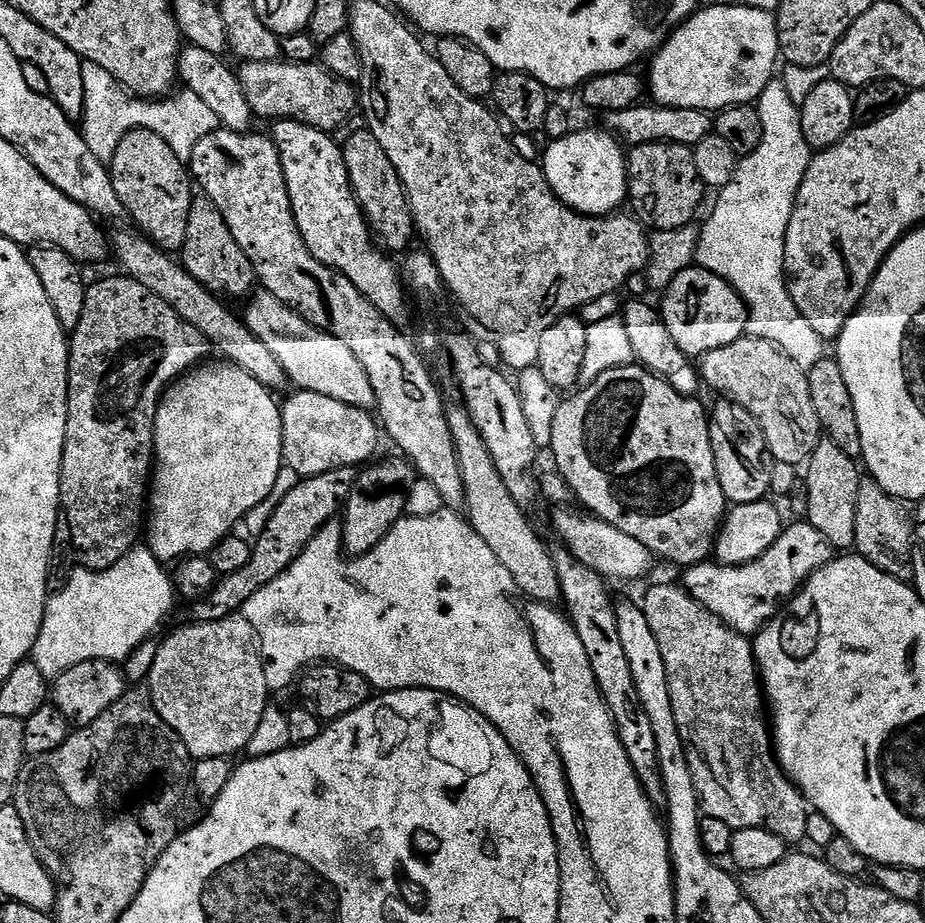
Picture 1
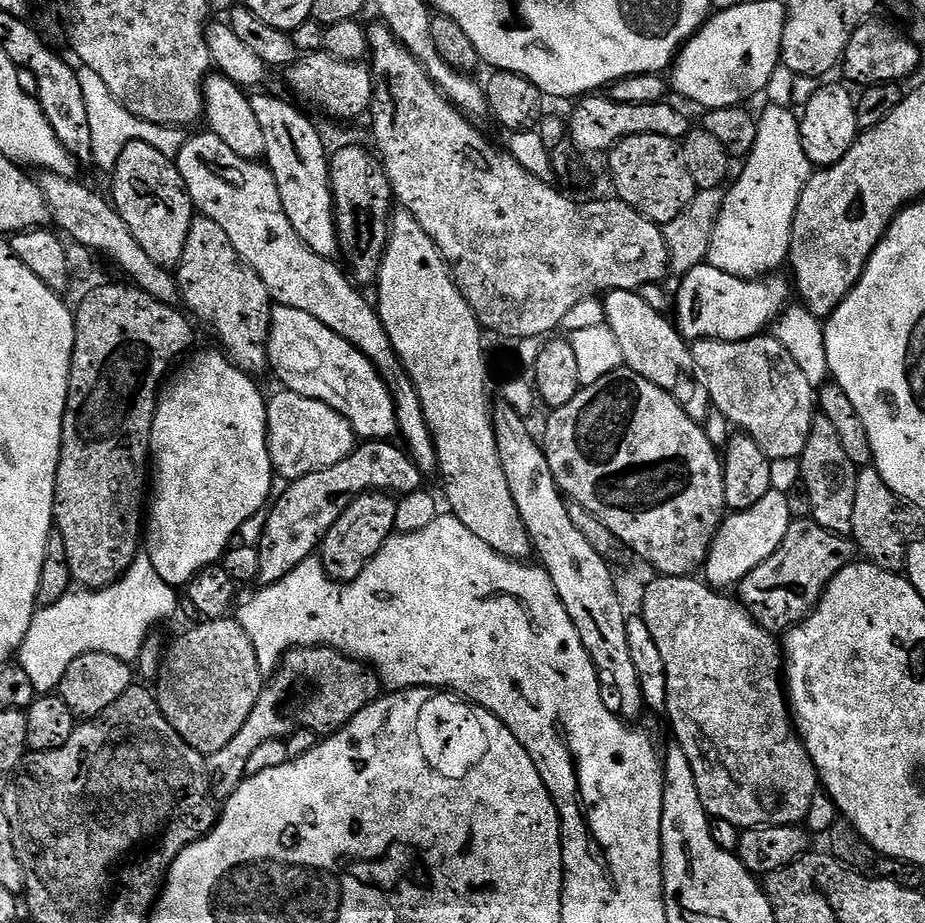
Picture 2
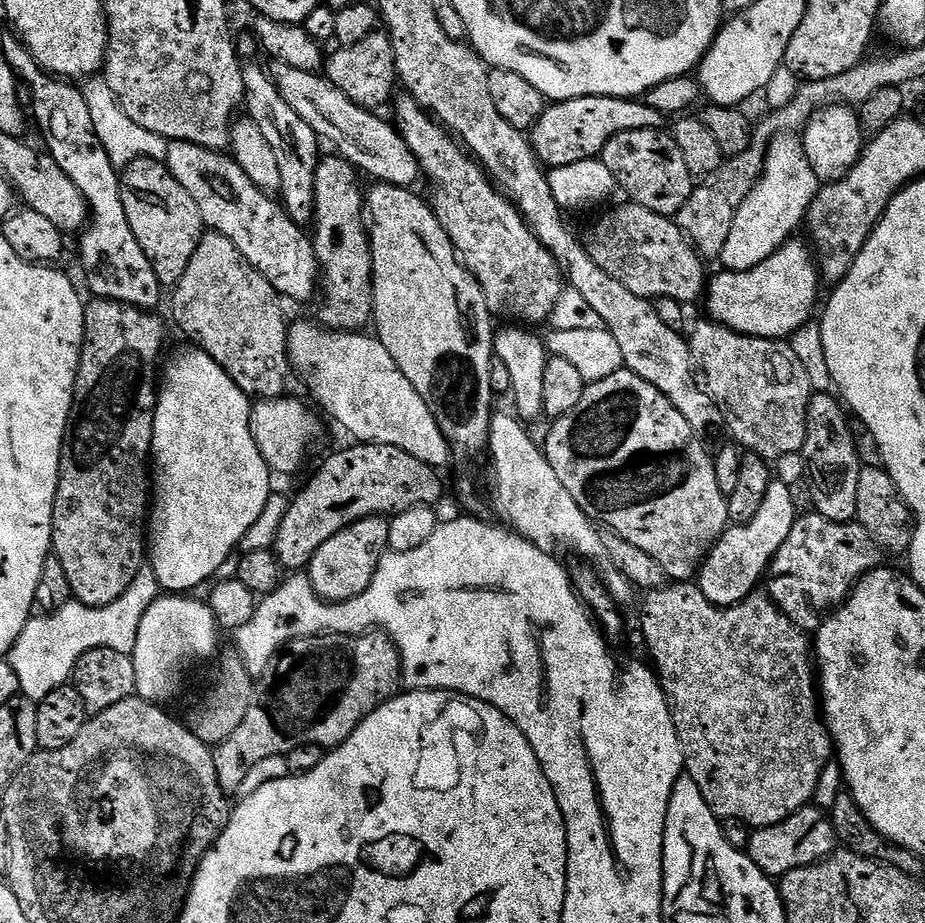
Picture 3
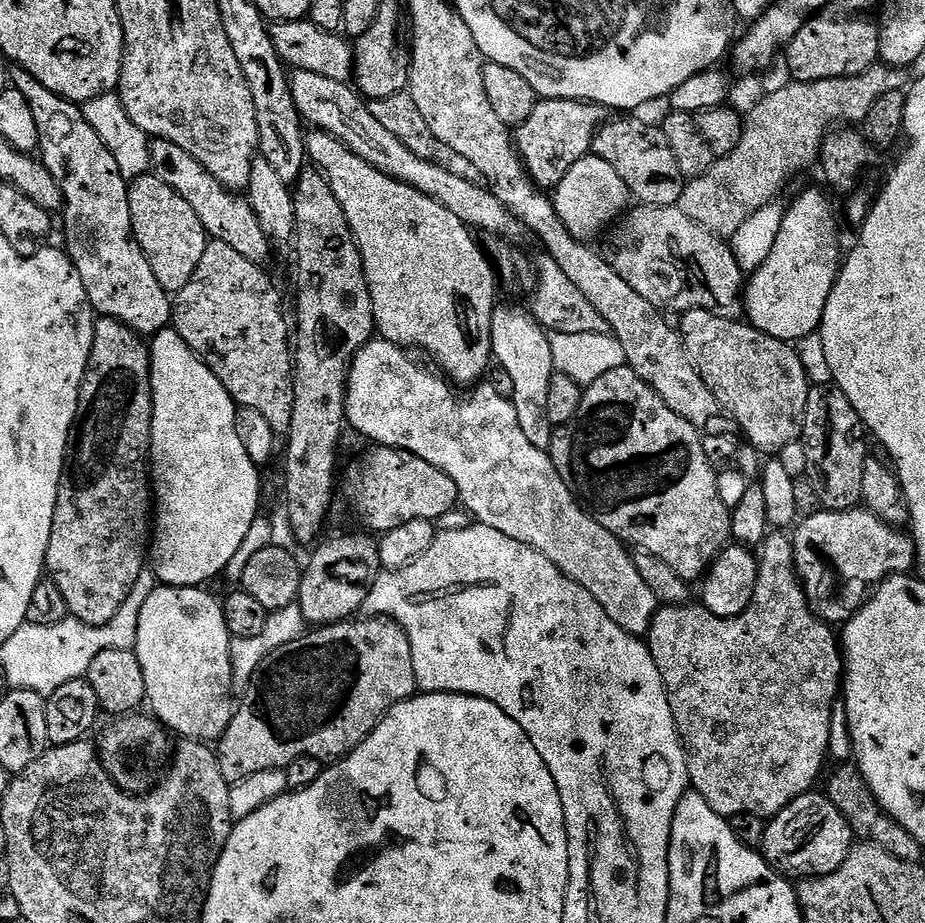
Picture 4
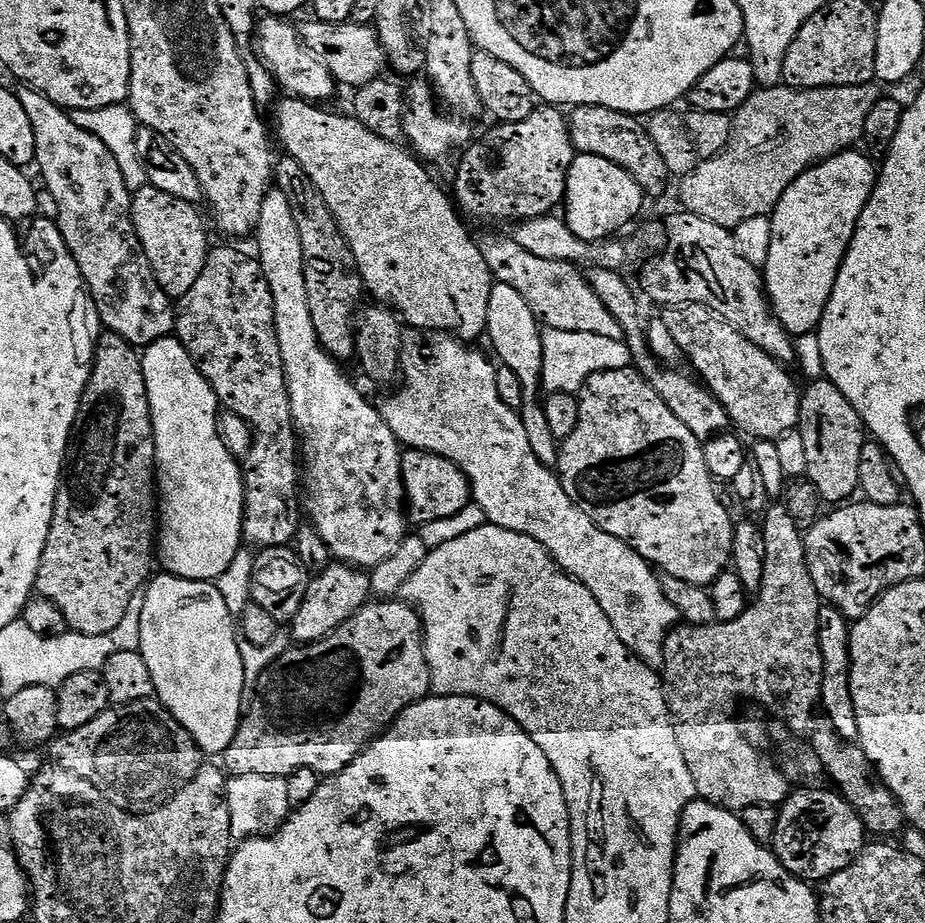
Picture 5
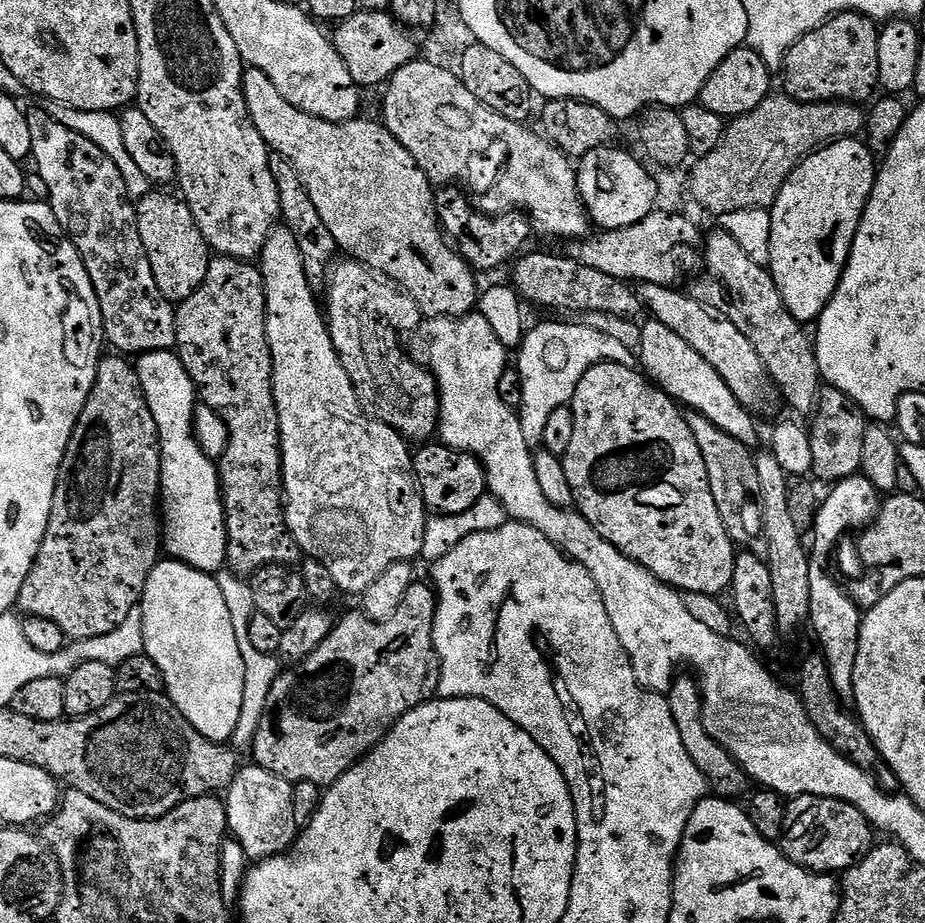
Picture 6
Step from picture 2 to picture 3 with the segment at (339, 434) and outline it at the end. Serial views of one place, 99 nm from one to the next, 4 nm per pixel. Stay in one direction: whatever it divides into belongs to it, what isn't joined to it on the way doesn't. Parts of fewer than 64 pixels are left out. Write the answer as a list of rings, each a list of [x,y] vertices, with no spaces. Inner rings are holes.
[[[277,398],[275,400],[256,400],[252,406],[250,430],[258,450],[268,467],[277,477],[288,476],[304,464],[308,451],[320,436],[320,420],[300,400]]]

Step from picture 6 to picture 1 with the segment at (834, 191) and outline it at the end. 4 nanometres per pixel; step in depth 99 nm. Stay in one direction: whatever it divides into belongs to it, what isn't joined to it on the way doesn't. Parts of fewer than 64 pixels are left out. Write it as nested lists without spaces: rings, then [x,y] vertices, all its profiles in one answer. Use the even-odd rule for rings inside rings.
[[[689,266],[682,270],[670,282],[668,288],[663,289],[664,301],[658,304],[660,317],[666,322],[666,330],[670,330],[670,338],[678,345],[682,354],[693,358],[703,358],[710,350],[718,350],[722,346],[730,346],[730,342],[738,342],[746,334],[748,327],[748,305],[743,298],[718,274],[699,266]]]

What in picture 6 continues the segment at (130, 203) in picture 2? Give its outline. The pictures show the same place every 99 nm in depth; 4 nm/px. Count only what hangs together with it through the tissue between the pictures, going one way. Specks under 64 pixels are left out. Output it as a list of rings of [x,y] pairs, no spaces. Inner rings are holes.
[[[149,190],[147,194],[135,201],[138,234],[142,234],[142,246],[146,250],[146,258],[150,258],[150,270],[154,270],[154,282],[158,282],[158,290],[173,305],[179,306],[206,278],[210,249],[206,238],[202,238],[202,230],[198,230],[198,222],[194,214],[190,214],[190,206],[179,195],[171,196],[168,190]]]

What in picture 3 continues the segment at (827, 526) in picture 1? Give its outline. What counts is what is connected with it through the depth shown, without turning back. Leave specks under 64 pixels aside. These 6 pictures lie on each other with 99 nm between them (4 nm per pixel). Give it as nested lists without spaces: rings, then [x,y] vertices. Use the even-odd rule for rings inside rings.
[[[813,393],[808,403],[808,429],[802,453],[808,464],[806,476],[812,484],[816,512],[828,520],[843,524],[856,520],[858,474],[862,467],[856,449],[857,433],[852,432],[851,423],[849,413],[833,393]]]

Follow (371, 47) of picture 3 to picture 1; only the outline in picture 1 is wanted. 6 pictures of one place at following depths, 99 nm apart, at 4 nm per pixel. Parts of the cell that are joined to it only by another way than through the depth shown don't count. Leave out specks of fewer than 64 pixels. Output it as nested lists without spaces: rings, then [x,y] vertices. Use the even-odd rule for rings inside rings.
[[[283,58],[270,62],[244,62],[239,65],[238,75],[242,94],[246,96],[246,102],[250,104],[253,117],[260,116],[267,122],[277,120],[297,120],[306,126],[314,126],[318,130],[332,134],[335,128],[340,128],[352,116],[352,111],[358,108],[358,92],[353,85],[347,84],[334,73],[327,72],[323,64],[292,64]]]

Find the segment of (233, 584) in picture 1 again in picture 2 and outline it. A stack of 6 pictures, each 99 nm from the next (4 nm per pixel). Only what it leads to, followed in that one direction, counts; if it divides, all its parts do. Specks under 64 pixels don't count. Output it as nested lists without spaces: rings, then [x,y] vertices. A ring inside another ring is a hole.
[[[369,440],[357,446],[335,466],[326,466],[326,470],[314,470],[314,474],[306,474],[306,478],[291,481],[286,494],[271,505],[265,533],[258,545],[261,585],[277,584],[286,578],[286,574],[290,574],[290,570],[313,559],[334,522],[342,518],[346,506],[350,506],[354,498],[363,492],[375,490],[402,497],[425,487],[425,473],[421,472],[403,447],[395,448],[394,445],[386,440]]]

